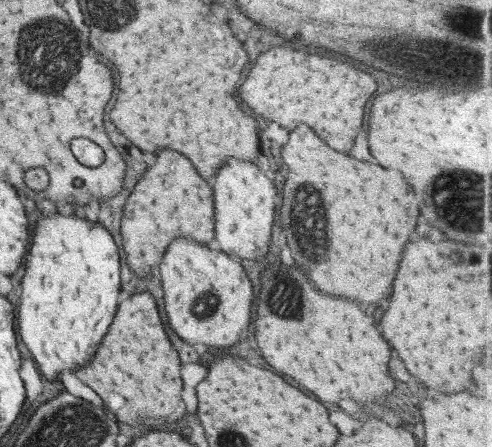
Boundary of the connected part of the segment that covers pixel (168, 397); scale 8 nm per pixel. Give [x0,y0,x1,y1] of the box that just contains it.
[77,292,187,428]

